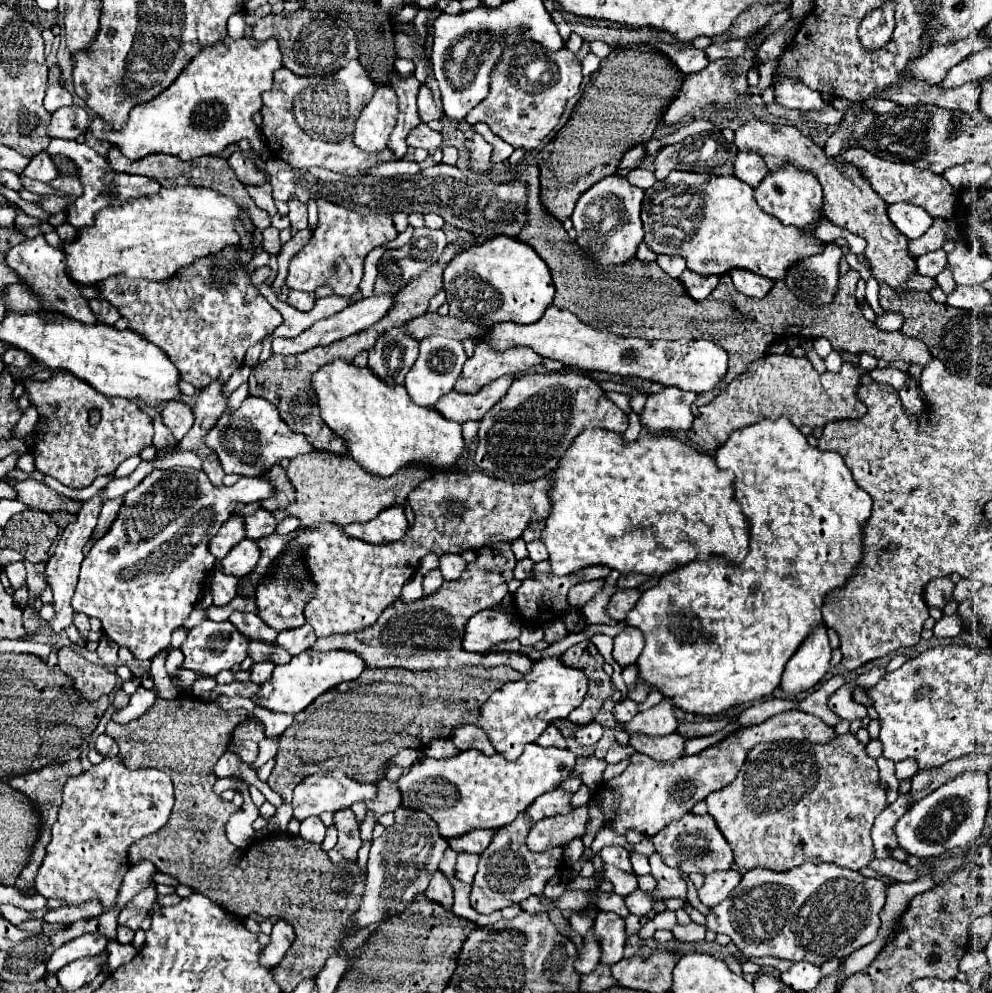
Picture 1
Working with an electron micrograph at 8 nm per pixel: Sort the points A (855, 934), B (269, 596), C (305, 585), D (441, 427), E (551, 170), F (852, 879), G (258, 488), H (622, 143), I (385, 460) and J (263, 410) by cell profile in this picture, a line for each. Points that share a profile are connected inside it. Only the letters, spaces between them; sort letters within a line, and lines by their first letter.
A F
B C
D I
E H
G
J

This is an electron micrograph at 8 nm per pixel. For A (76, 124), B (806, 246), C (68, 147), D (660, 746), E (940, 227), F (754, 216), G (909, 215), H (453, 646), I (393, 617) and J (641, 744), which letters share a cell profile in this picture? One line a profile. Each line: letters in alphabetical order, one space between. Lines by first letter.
A
B F
C
D J
E
G
H I

